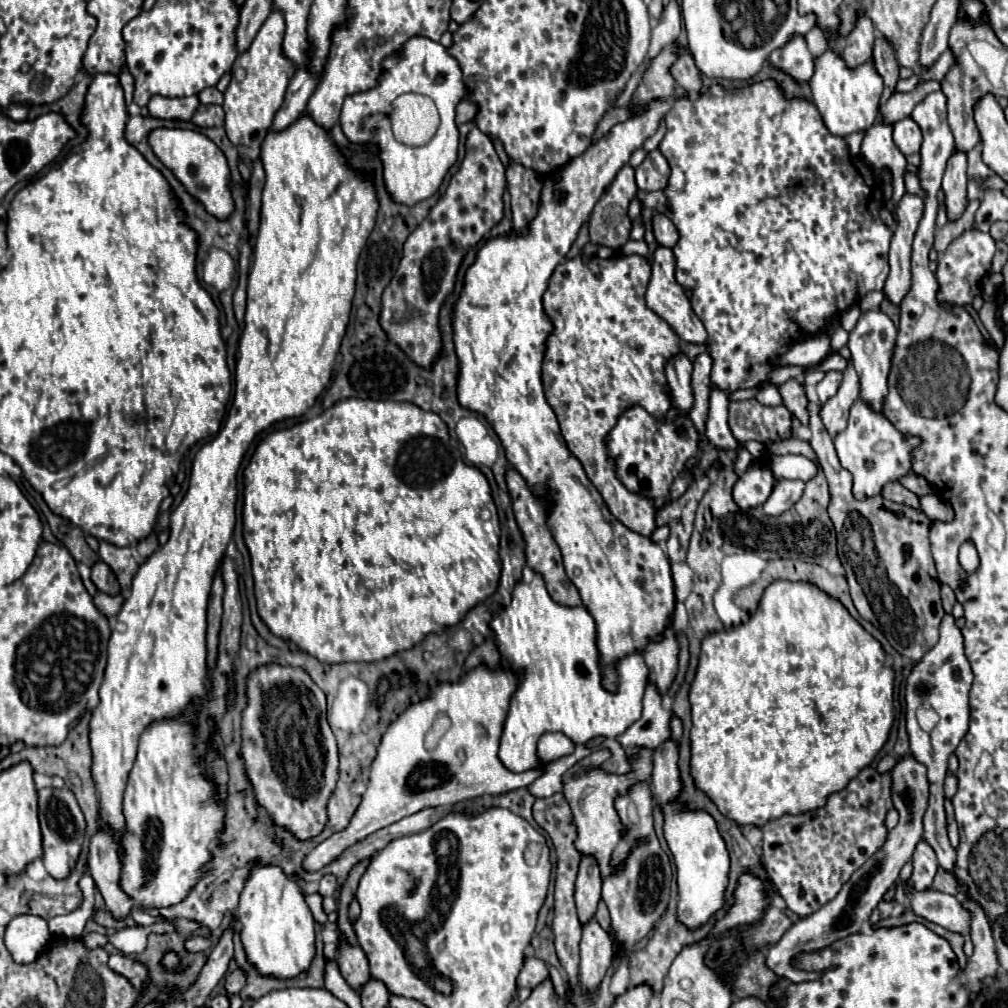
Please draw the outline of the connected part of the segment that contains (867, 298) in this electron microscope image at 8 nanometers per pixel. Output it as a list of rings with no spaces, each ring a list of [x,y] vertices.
[[[875,290],[875,292],[867,292],[861,300],[859,300],[859,306],[861,306],[861,310],[865,312],[867,308],[877,308],[879,304],[881,304],[881,300],[885,298],[885,294],[883,294],[883,290]]]

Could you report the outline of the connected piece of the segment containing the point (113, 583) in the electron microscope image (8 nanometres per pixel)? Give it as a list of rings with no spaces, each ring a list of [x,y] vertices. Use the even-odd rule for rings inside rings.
[[[97,562],[91,570],[91,580],[93,584],[97,586],[99,592],[105,592],[109,596],[119,596],[121,594],[121,588],[119,588],[119,582],[115,578],[115,574],[111,572],[111,568],[107,568],[107,564],[103,562]]]

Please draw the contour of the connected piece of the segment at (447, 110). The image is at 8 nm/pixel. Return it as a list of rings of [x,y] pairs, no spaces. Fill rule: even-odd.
[[[415,36],[407,40],[403,46],[403,56],[391,56],[383,60],[383,76],[379,78],[379,86],[351,94],[343,102],[341,110],[341,128],[343,134],[351,144],[369,148],[375,146],[379,152],[379,160],[383,164],[383,180],[385,180],[385,190],[397,204],[405,206],[415,206],[417,202],[433,196],[451,166],[457,162],[459,156],[459,128],[455,124],[455,108],[459,102],[467,96],[467,86],[463,82],[463,74],[459,68],[459,62],[449,54],[445,46],[439,42],[427,40],[423,36]],[[437,78],[443,78],[437,82]],[[415,92],[429,96],[441,116],[439,128],[435,136],[423,144],[423,146],[405,146],[395,140],[393,130],[391,130],[391,110],[393,102],[397,96]]]

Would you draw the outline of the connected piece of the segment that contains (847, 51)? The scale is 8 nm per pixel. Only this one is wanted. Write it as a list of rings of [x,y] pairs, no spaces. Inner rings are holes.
[[[867,16],[855,24],[853,32],[845,38],[843,42],[843,60],[847,68],[855,70],[861,64],[871,64],[873,62],[873,44],[875,44],[875,26]]]

